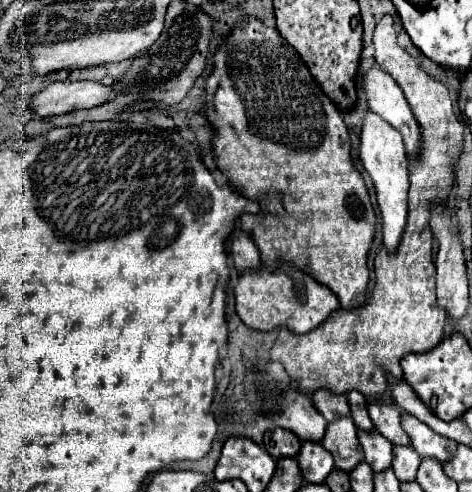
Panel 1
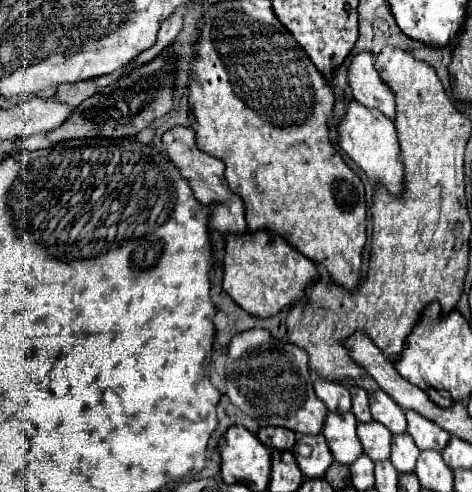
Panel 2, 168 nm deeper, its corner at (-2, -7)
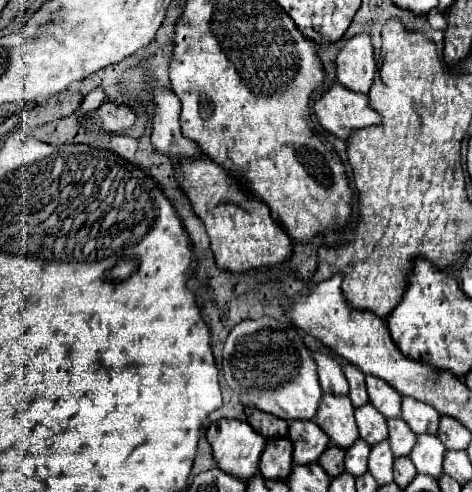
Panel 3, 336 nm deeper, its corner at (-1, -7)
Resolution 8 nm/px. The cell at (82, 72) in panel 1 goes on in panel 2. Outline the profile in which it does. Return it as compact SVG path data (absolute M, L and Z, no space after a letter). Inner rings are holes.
M83 81L83 83L73 83L73 85L59 85L53 97L59 103L67 103L71 107L77 107L87 97L91 97L95 91L97 91L97 87L93 81Z

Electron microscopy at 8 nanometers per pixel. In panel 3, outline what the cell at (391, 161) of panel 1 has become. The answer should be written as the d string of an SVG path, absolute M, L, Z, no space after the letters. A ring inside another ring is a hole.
M334 83L314 103L314 113L320 125L344 143L348 143L354 131L382 123L382 115L370 107L366 95L358 95L340 83Z

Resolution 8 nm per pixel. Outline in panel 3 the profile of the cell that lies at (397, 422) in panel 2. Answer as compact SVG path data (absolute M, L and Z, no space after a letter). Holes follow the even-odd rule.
M368 375L366 377L366 389L370 403L386 417L386 419L398 419L400 417L400 395L390 387L386 381Z

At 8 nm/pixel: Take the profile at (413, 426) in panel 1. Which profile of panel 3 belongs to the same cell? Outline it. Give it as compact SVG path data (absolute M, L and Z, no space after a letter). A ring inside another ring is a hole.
M402 397L402 419L408 423L408 427L416 435L438 435L438 425L440 425L440 415L426 403Z

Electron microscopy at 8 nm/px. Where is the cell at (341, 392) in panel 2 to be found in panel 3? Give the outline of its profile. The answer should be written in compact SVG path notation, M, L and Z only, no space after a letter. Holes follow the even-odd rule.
M314 355L316 365L318 365L318 377L320 377L320 387L324 393L336 393L336 395L348 395L348 383L342 373L342 367L338 361L326 355Z

